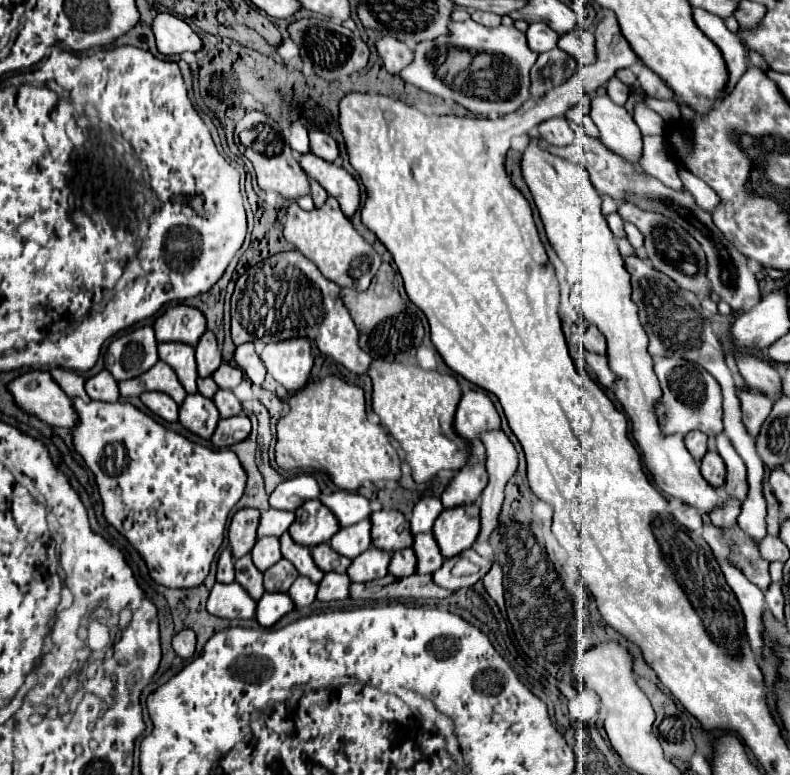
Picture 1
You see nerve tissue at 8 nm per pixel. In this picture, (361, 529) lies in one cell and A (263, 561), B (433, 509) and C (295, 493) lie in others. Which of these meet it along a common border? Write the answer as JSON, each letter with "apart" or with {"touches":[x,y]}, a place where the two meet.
{"A":"apart","B":"apart","C":"apart"}

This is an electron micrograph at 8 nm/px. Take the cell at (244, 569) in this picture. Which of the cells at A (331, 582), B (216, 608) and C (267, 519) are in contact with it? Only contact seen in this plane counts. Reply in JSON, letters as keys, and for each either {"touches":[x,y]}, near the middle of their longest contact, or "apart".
{"A":"apart","B":{"touches":[245,590]},"C":"apart"}

